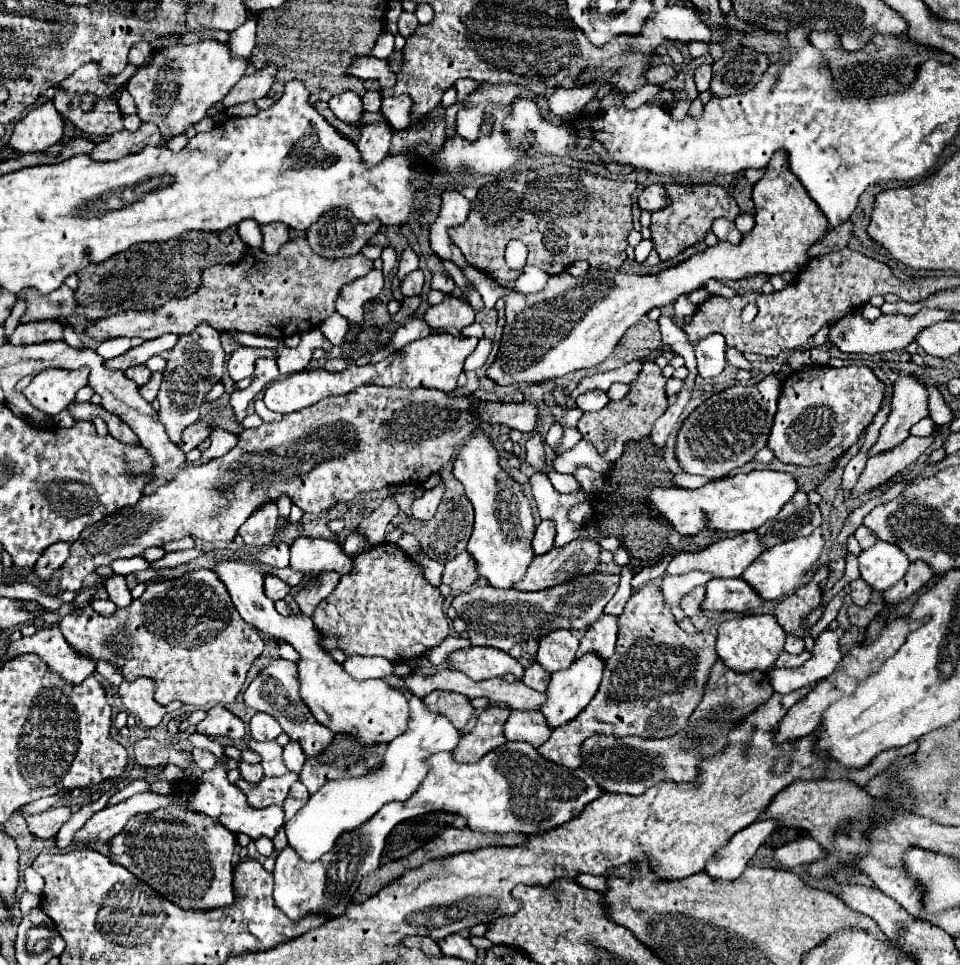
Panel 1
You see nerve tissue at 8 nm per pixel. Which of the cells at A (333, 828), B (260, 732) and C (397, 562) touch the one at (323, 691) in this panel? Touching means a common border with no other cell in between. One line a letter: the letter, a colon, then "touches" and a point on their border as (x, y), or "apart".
A: touches (407, 723)
B: apart
C: touches (316, 626)

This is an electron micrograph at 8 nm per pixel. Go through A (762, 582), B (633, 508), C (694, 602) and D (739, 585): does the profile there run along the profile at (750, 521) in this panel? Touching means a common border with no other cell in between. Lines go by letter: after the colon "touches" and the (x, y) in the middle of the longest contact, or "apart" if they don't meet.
A: apart
B: touches (666, 520)
C: apart
D: apart

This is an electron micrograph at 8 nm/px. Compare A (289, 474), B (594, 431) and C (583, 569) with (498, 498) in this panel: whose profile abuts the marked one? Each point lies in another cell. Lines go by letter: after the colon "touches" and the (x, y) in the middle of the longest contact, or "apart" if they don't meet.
A: touches (463, 445)
B: apart
C: touches (525, 573)

